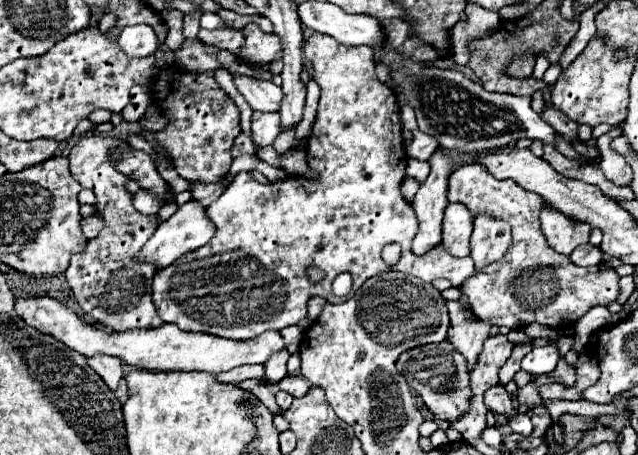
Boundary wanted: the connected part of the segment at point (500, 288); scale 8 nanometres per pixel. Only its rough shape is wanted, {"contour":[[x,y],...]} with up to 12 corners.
{"contour":[[456,167],[448,201],[512,225],[506,255],[460,291],[476,317],[574,325],[618,297],[606,263],[576,267],[540,229],[542,197]]}

